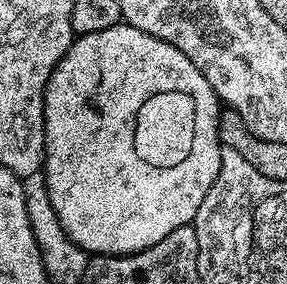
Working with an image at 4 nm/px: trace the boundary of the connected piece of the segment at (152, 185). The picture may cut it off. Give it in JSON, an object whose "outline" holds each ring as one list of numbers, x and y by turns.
{"outline":[[124,23,115,27,107,27,107,31,82,33,74,36,71,47,59,59,57,69,45,88,43,115,45,116,45,164,43,172,47,179,47,195,51,195,51,207,55,207,55,215,59,215,59,223,63,223,63,231,71,235,73,242,90,255,103,257,126,257,129,253,138,253,147,247,155,247,159,239,167,239,175,227,190,224,199,211,199,203,207,191,211,191,211,183,215,183,215,175,219,175,222,143,219,139,219,119,222,102,217,100,217,92,203,79,199,67,179,51,171,43,159,39,155,35,147,35,135,27]]}

